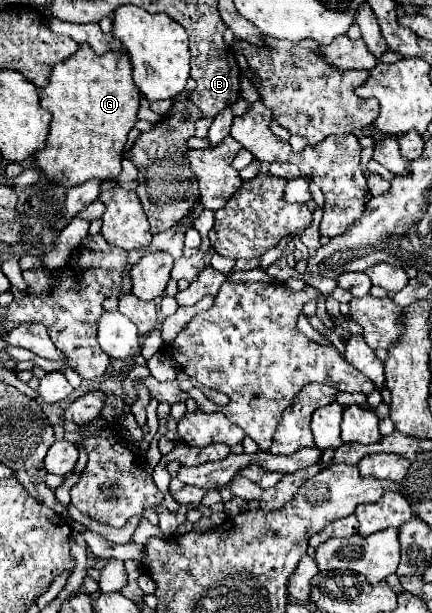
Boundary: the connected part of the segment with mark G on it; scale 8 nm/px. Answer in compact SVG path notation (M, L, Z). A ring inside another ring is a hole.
M80 46L80 50L72 58L52 68L48 86L40 90L40 106L52 114L46 146L38 154L34 154L40 172L48 180L54 180L64 188L74 188L90 178L98 178L104 182L118 176L126 136L138 122L138 102L140 90L132 80L132 66L128 54L106 52L102 56L96 56L90 46Z

